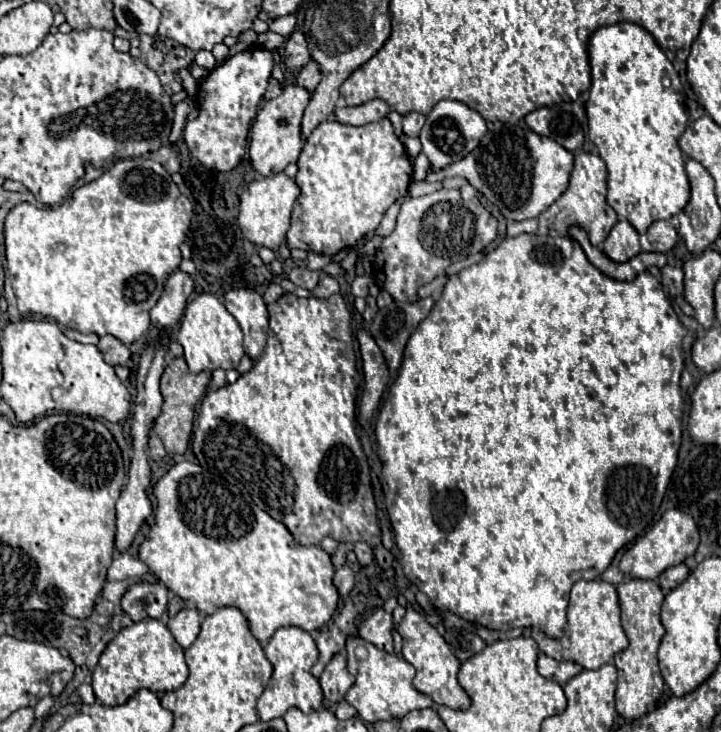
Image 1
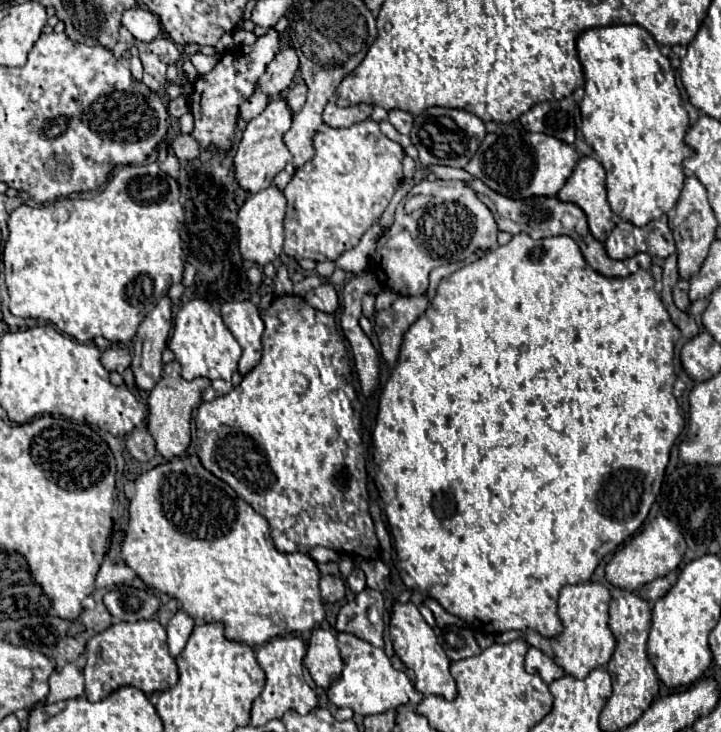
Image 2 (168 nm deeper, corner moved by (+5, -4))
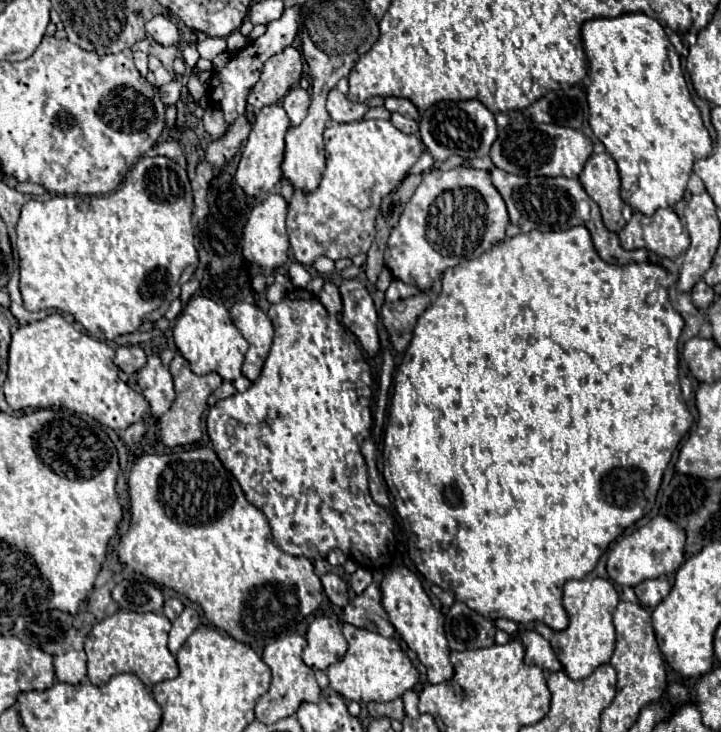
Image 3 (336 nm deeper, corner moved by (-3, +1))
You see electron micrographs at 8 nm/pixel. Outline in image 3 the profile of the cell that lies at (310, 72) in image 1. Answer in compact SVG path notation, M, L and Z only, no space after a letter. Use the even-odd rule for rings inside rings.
M295 86L285 98L283 98L283 108L289 116L291 126L299 126L303 122L303 118L307 116L307 108L309 108L309 94L307 90Z

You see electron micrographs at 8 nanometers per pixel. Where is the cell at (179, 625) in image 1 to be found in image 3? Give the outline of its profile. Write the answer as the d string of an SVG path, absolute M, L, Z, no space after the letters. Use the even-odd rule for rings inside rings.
M185 608L173 622L173 628L169 630L169 650L171 654L175 654L183 642L189 638L189 634L199 628L199 614L193 608Z

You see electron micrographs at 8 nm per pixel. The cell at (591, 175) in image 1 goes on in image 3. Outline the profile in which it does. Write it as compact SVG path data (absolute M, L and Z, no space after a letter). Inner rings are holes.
M591 154L579 180L593 202L599 206L603 224L611 232L621 232L623 226L631 220L631 206L625 204L619 196L619 170L611 154Z

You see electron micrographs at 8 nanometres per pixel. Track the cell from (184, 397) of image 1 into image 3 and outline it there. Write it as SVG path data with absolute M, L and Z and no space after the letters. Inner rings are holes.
M175 354L175 358L169 364L169 372L175 380L175 392L177 398L173 402L173 406L169 408L169 412L165 412L159 420L159 430L161 430L161 440L165 446L173 448L173 446L185 446L185 444L193 444L201 438L201 418L203 412L207 410L207 398L209 394L221 386L221 376L216 372L211 372L205 376L197 376L191 372L187 360L181 354Z

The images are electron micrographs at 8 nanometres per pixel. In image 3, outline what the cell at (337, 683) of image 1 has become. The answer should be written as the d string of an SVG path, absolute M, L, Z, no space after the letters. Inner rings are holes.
M317 616L307 628L307 648L303 650L303 662L313 670L325 670L329 664L343 658L347 642L341 634L341 624L329 616Z

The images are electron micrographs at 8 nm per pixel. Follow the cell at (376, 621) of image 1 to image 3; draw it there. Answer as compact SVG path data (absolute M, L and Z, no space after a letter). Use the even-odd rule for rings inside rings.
M379 580L371 582L363 594L359 594L353 602L349 602L343 608L343 620L359 626L359 628L371 628L379 634L391 638L395 634L393 624L387 618L385 608L381 606L381 592L379 592Z

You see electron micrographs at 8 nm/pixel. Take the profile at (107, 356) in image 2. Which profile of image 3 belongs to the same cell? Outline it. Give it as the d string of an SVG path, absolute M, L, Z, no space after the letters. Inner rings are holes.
M119 346L115 364L127 374L135 374L137 370L141 370L147 364L147 356L139 346Z

